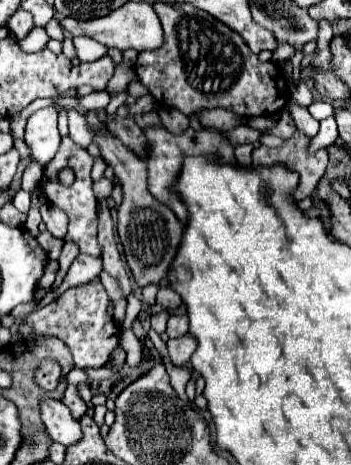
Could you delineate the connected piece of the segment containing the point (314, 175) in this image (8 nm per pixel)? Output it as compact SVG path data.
M296 132L280 148L256 148L252 152L254 168L284 164L286 168L300 174L300 182L294 190L294 200L308 198L328 166L328 148L310 152L310 138L304 132Z

